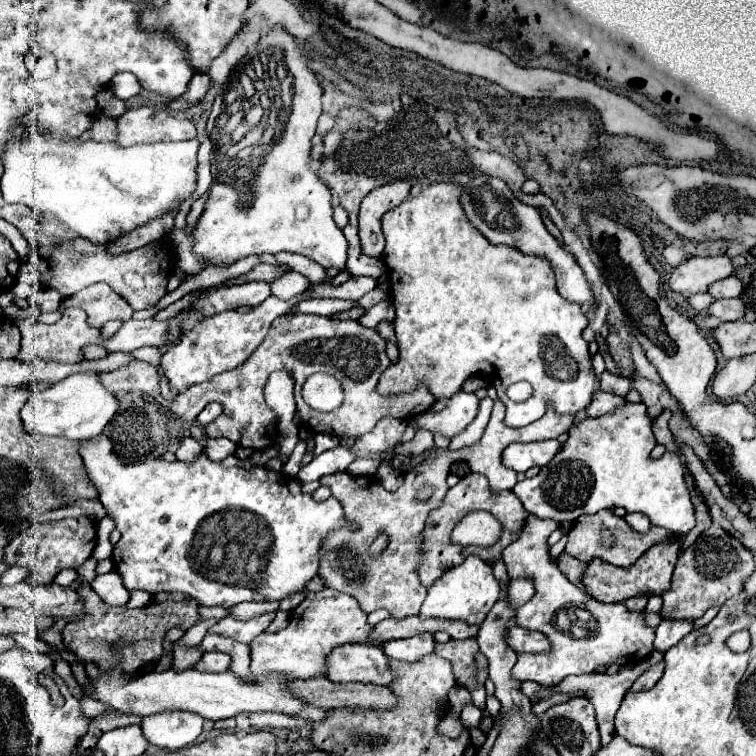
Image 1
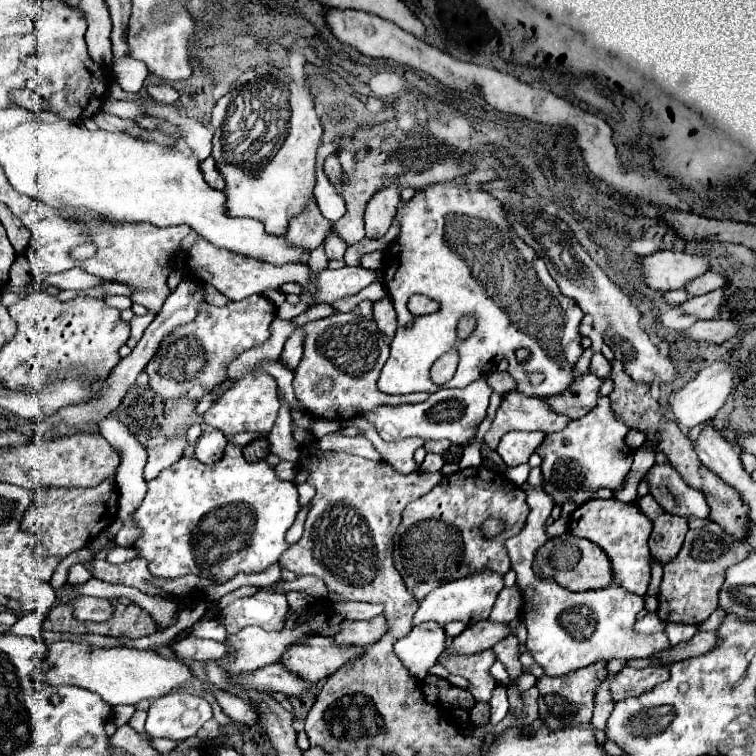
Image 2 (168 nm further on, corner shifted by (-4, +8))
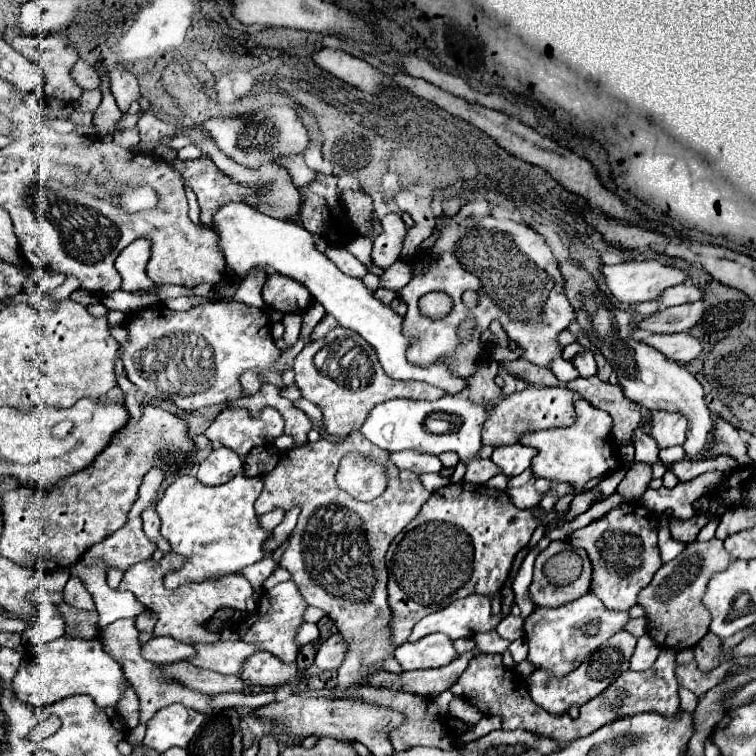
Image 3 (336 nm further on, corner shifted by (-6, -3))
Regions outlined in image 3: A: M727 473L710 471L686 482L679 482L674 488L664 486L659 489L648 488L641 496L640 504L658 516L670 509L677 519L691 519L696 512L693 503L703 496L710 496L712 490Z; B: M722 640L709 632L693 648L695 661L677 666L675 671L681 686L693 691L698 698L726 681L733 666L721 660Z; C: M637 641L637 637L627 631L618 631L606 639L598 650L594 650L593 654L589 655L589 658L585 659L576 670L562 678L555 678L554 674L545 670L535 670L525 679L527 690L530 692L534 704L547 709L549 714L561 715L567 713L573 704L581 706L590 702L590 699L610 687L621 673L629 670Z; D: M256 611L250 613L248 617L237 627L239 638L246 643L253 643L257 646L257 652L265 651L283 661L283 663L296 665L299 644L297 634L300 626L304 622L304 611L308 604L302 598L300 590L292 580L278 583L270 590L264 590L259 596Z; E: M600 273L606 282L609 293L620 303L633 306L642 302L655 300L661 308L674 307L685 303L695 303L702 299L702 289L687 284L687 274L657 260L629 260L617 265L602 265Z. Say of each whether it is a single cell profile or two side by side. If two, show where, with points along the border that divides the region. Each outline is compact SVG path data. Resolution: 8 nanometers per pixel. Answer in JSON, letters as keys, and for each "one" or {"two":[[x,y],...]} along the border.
{"A":"one","B":{"two":[[695,661],[695,664],[704,671],[712,670],[722,661]]},"C":"one","D":"one","E":{"two":[[686,282],[668,286],[654,299]]}}

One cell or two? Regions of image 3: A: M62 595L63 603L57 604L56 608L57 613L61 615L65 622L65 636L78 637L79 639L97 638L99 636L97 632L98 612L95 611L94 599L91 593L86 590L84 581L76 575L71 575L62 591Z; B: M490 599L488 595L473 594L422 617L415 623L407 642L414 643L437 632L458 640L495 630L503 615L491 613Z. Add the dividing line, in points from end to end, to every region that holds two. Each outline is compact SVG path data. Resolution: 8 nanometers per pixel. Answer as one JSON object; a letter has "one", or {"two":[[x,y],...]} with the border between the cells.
{"A":{"two":[[63,602],[78,608],[94,610]]},"B":"one"}

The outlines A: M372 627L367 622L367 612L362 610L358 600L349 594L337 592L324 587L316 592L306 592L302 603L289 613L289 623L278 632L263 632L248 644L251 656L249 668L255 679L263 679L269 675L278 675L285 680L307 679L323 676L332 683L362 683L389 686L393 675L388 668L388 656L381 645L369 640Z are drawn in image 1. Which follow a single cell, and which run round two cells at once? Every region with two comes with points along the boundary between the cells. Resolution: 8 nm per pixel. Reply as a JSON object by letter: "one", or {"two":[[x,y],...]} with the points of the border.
{"A":{"two":[[373,644],[343,643],[337,645],[325,658],[323,674]]}}

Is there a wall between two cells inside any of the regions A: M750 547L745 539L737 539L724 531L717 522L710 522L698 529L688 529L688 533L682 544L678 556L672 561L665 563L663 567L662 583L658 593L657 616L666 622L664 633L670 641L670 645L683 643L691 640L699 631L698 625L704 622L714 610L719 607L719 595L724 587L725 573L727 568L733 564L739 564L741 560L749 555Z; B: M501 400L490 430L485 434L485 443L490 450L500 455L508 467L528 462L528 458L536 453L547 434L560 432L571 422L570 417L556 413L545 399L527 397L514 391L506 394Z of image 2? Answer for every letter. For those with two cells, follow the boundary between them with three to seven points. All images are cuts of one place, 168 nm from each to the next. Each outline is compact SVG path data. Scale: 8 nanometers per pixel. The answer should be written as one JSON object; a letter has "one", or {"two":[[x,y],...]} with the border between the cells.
{"A":{"two":[[666,623],[691,623],[697,626]]},"B":{"two":[[546,434],[539,430],[510,430],[499,440],[496,450]]}}

